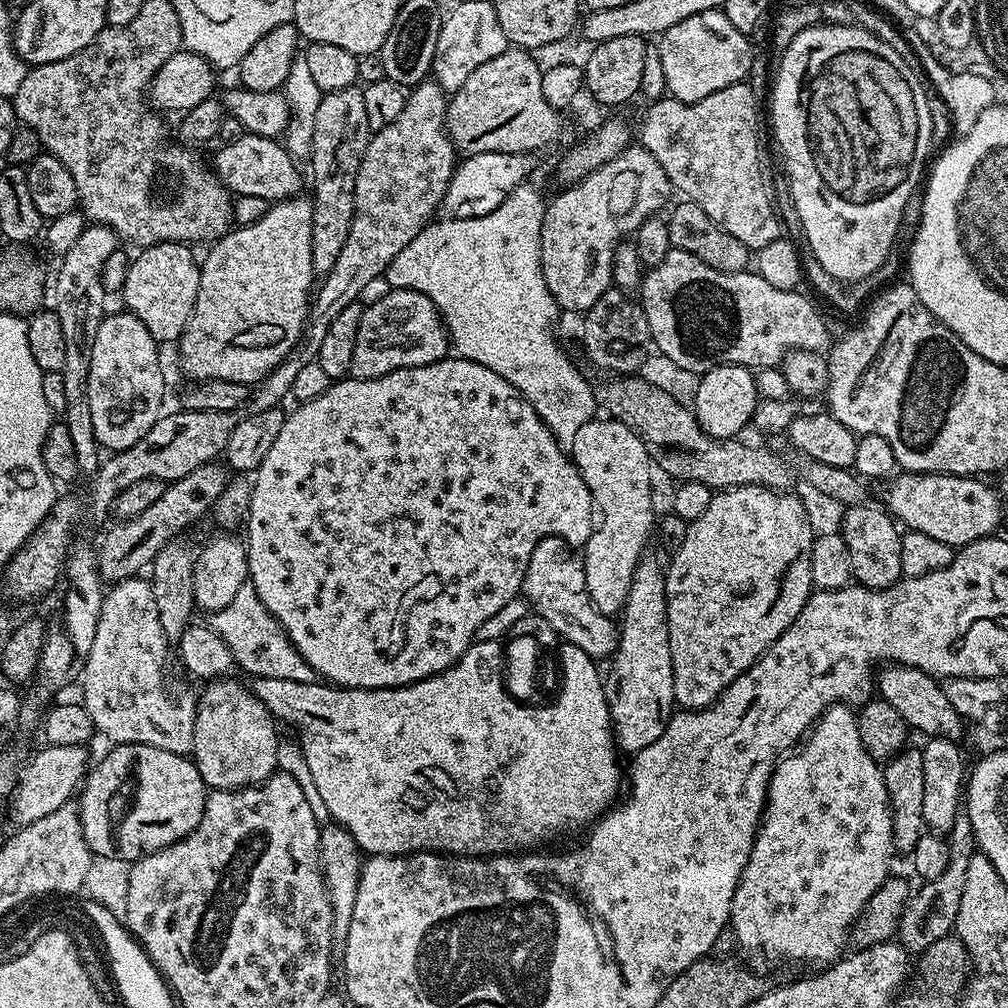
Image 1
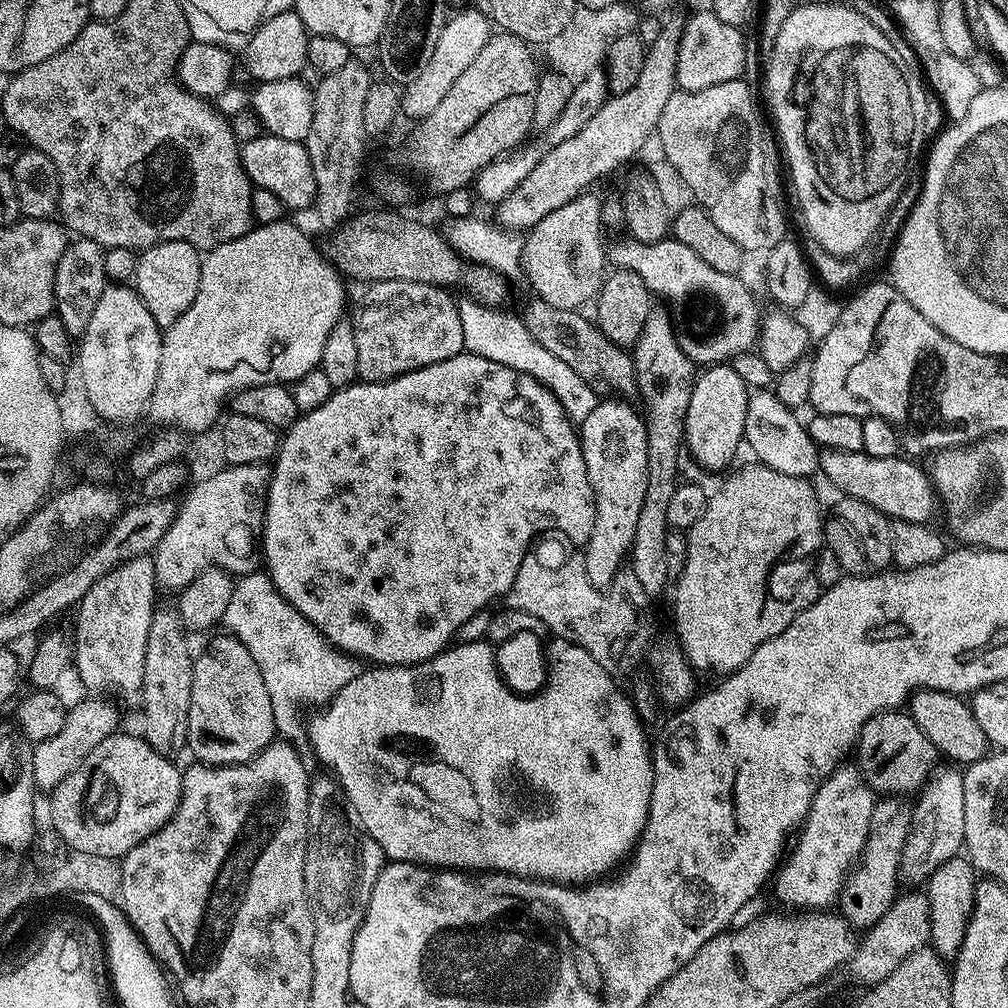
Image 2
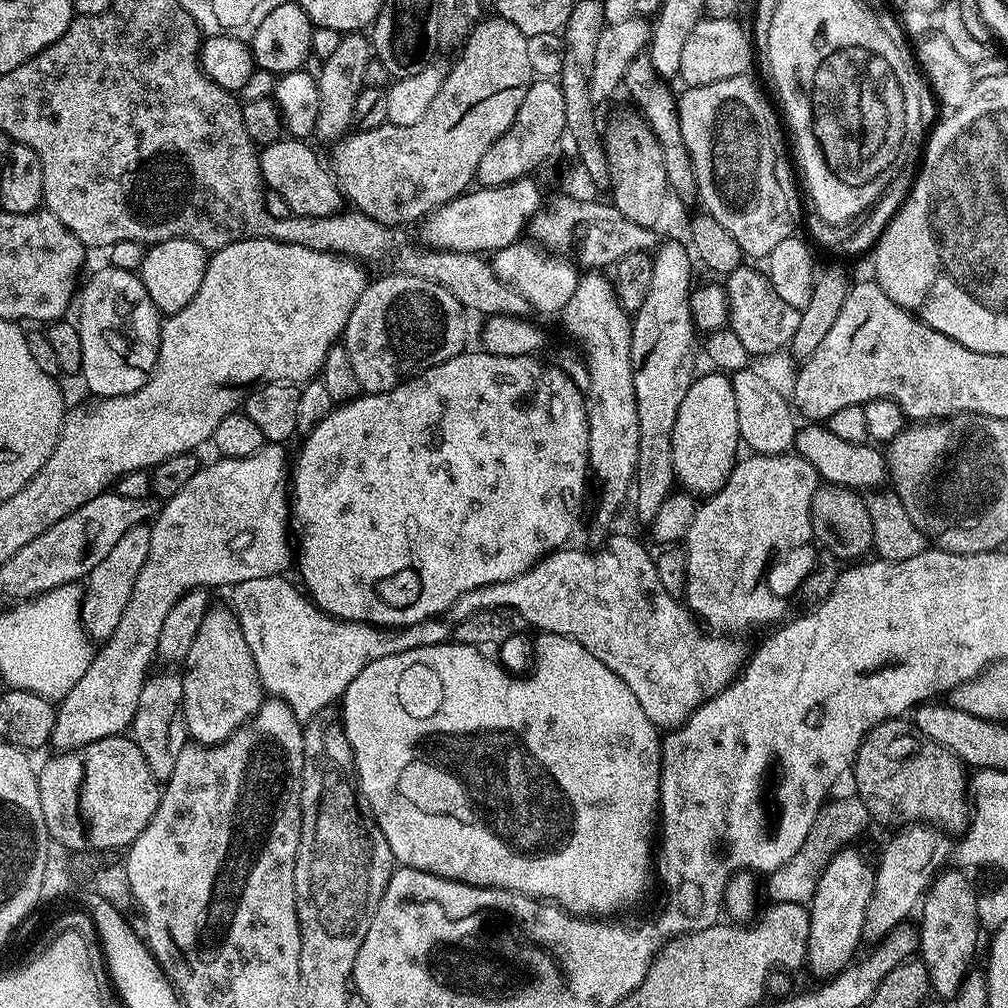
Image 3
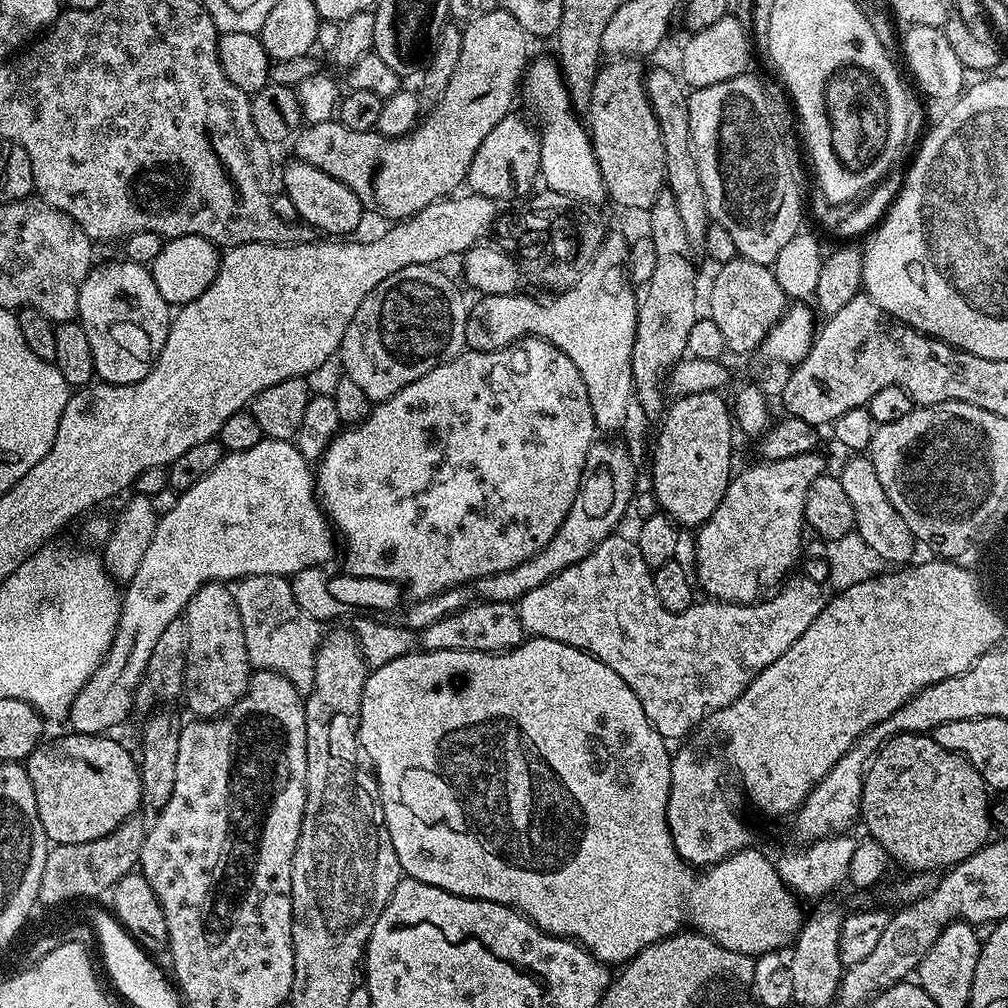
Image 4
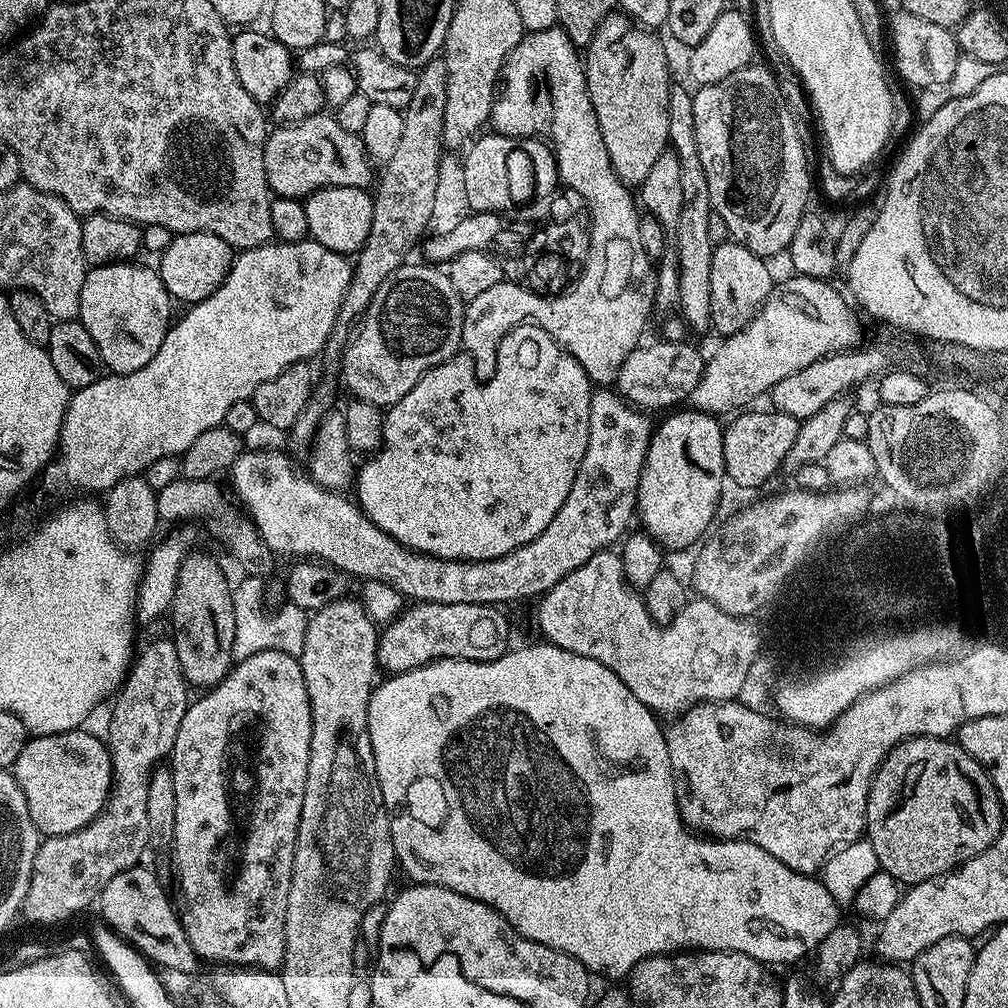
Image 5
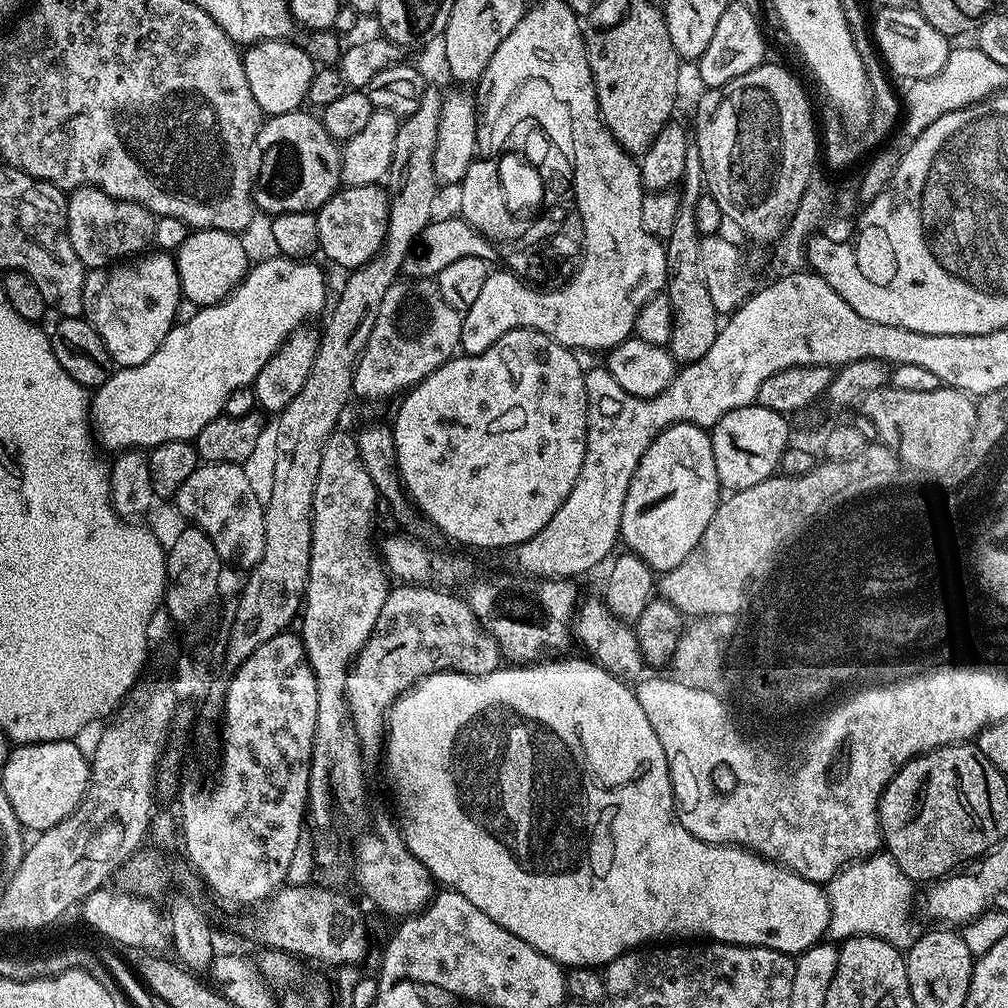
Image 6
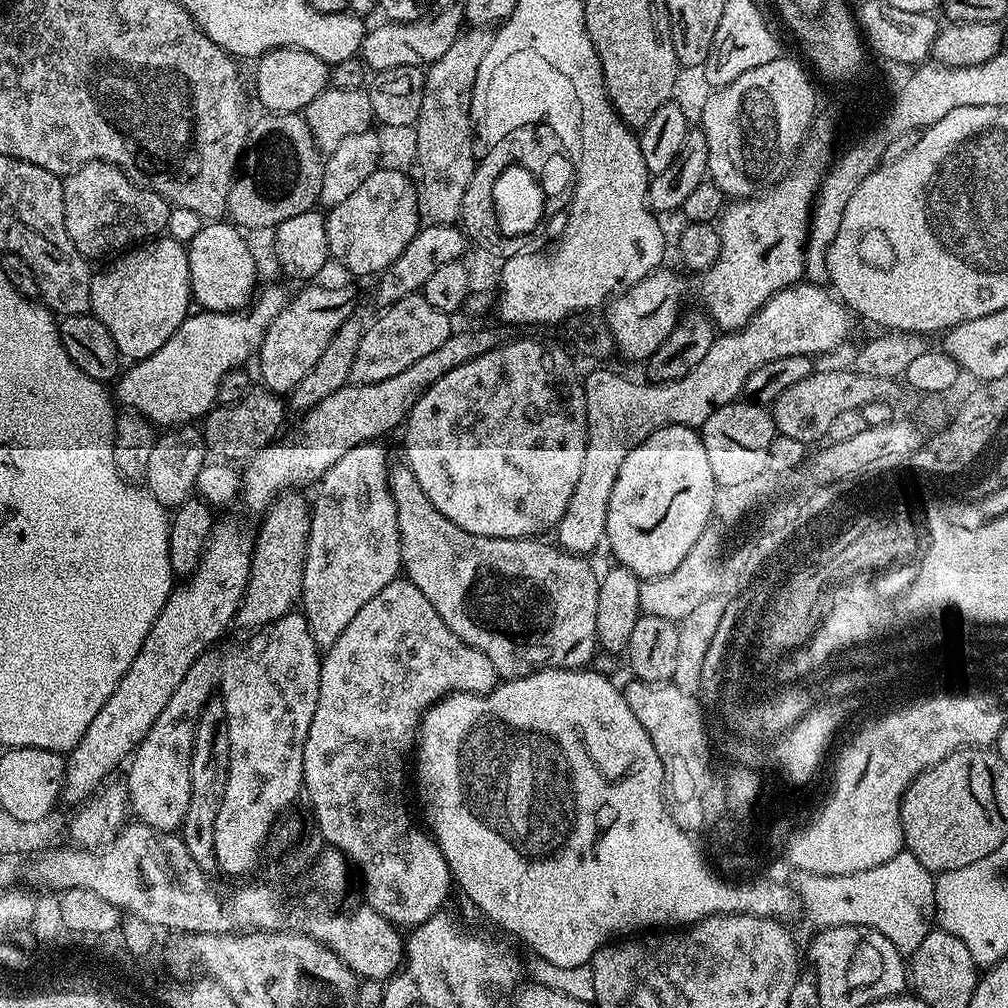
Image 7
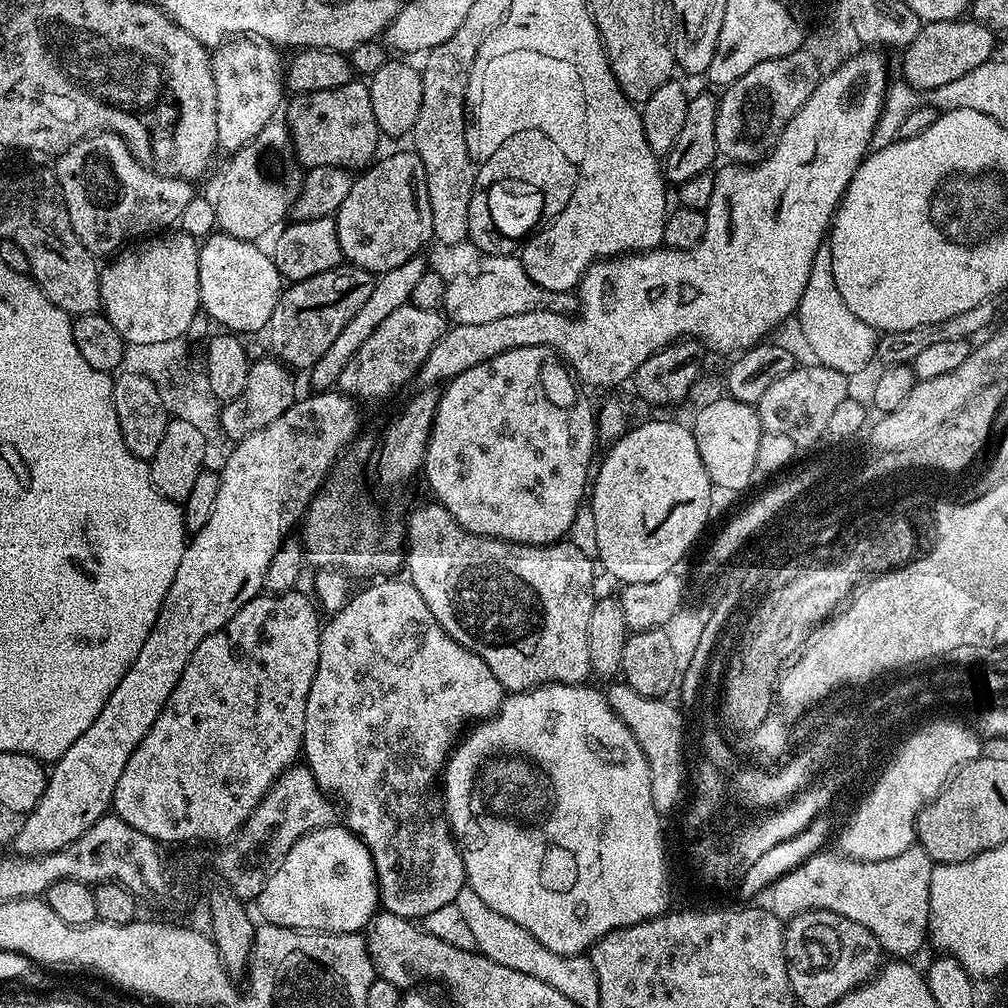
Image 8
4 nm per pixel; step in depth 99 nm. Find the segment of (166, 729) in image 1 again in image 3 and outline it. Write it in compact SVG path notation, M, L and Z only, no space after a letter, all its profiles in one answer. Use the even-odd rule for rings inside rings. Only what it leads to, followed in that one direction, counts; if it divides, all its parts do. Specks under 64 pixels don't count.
M147 523L134 525L126 530L110 549L110 554L94 566L86 577L88 589L82 592L80 606L80 618L84 625L85 633L93 641L107 642L118 630L118 626L124 617L130 596L134 590L134 584L138 582L138 574L146 566L146 554L150 554L151 527Z

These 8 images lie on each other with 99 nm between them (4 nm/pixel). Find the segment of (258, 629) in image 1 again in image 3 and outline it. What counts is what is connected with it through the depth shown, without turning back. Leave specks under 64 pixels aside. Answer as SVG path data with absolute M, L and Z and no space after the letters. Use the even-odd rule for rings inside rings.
M277 574L274 576L267 576L266 578L250 578L250 582L242 582L235 585L231 589L232 601L230 601L230 607L233 612L236 613L238 622L242 626L242 634L246 634L246 646L250 646L250 654L254 654L254 662L258 666L258 674L260 675L260 683L263 684L265 693L271 694L275 699L284 700L288 704L290 710L296 715L297 720L301 722L311 721L319 714L323 708L328 708L332 703L339 701L345 690L350 686L350 682L354 682L354 678L358 678L358 674L362 674L362 670L366 670L366 666L370 666L370 662L378 662L378 658L386 658L390 654L398 654L399 652L405 652L406 650L414 650L415 648L421 648L422 646L434 646L435 644L443 644L453 635L454 628L450 623L447 624L447 619L433 618L430 620L420 620L416 624L413 624L406 628L399 630L381 630L379 627L362 624L359 622L341 622L331 616L327 616L325 612L317 608L307 595L299 587L296 588L290 581L284 580L283 575Z

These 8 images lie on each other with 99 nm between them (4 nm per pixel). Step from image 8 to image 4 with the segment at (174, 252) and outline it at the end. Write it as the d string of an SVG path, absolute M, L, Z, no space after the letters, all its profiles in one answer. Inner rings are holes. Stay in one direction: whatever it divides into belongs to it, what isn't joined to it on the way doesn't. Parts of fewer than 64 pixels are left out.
M126 258L119 259L109 264L97 263L86 274L86 282L82 282L82 290L78 294L78 322L86 330L86 338L90 341L96 376L106 384L133 384L146 378L146 374L150 374L156 365L174 312L162 294L158 294L158 286L154 286L152 273L145 265L135 264Z

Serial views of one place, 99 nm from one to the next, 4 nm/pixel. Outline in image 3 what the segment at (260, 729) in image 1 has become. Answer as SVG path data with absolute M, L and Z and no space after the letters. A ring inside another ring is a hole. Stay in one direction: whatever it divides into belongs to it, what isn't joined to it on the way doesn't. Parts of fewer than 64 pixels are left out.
M213 607L209 611L194 642L190 642L182 667L184 721L195 743L213 746L232 739L255 717L266 699L254 654L246 646L246 634L242 634L242 626L231 607Z

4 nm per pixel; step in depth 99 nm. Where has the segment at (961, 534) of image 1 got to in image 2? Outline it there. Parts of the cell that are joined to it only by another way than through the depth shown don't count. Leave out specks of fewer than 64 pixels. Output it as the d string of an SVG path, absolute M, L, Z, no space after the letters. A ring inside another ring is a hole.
M838 450L821 451L820 453L820 472L825 476L834 487L840 491L841 497L866 502L874 510L878 510L882 515L887 516L889 521L905 520L915 524L928 524L931 516L938 512L938 497L936 489L932 487L932 481L929 480L923 467L919 468L919 463L911 459L903 458L899 455L890 458L874 458L868 456L865 452L842 452Z

